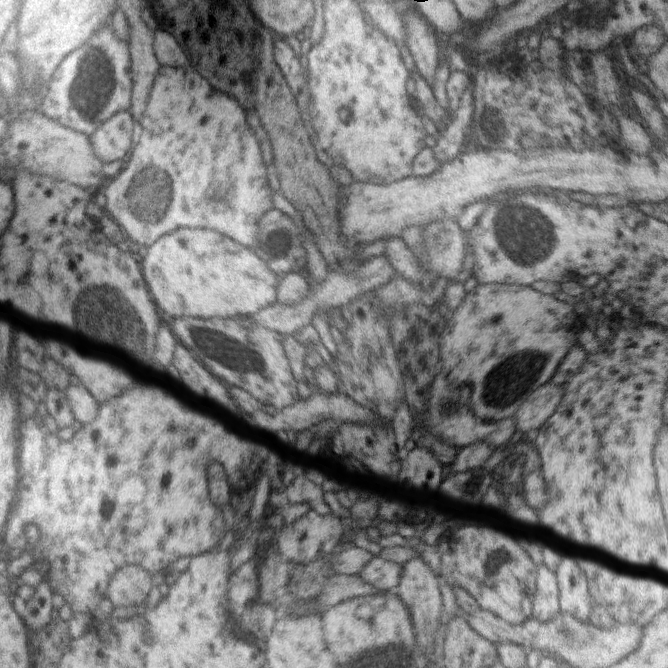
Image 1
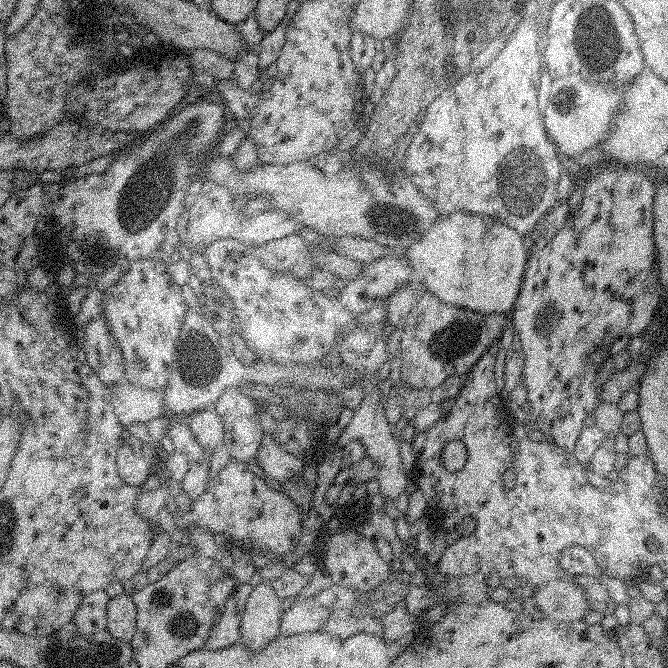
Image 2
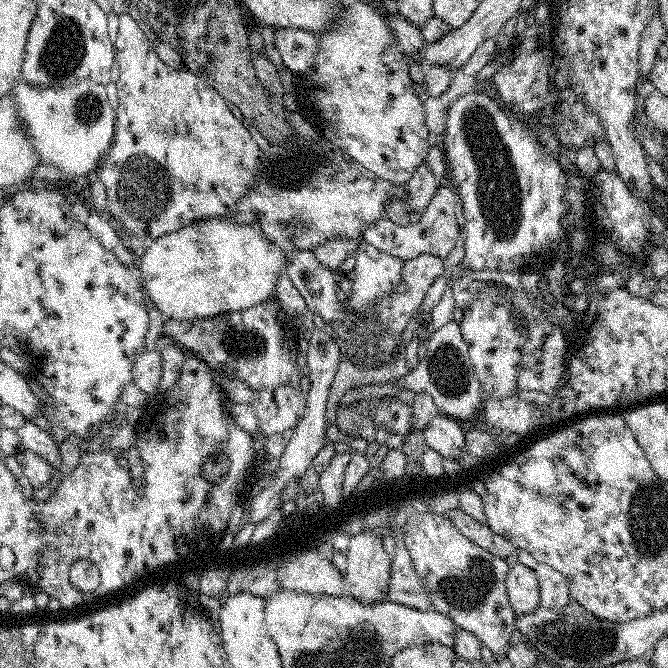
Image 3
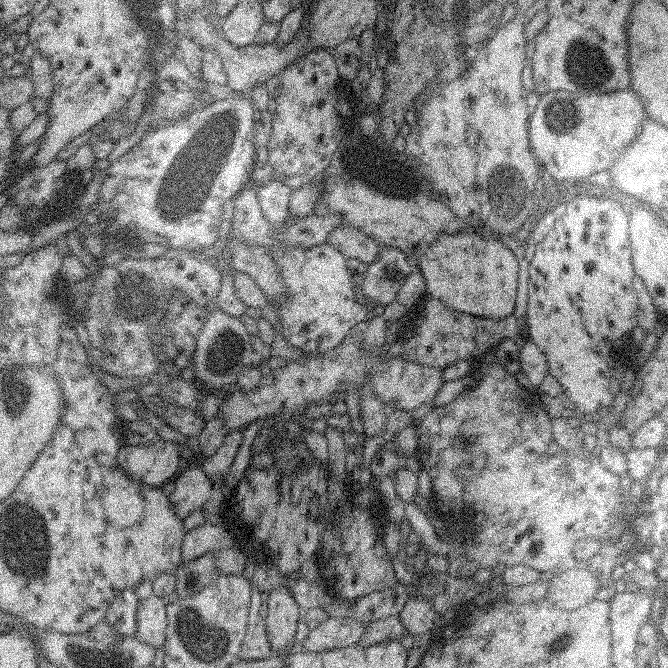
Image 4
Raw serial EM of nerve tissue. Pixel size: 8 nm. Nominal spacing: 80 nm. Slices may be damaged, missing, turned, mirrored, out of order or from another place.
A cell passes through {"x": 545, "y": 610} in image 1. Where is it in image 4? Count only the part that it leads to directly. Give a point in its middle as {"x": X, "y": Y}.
{"x": 153, "y": 621}

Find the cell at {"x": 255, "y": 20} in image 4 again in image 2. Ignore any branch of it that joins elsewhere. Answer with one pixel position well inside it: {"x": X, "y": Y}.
{"x": 235, "y": 2}

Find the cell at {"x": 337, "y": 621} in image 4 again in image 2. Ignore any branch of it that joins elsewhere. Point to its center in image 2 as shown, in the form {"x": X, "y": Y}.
{"x": 307, "y": 616}

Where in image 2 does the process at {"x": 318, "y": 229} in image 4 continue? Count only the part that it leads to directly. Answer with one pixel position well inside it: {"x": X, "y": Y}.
{"x": 211, "y": 220}

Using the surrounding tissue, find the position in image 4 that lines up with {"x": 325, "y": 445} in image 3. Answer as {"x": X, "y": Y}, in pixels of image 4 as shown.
{"x": 348, "y": 415}

